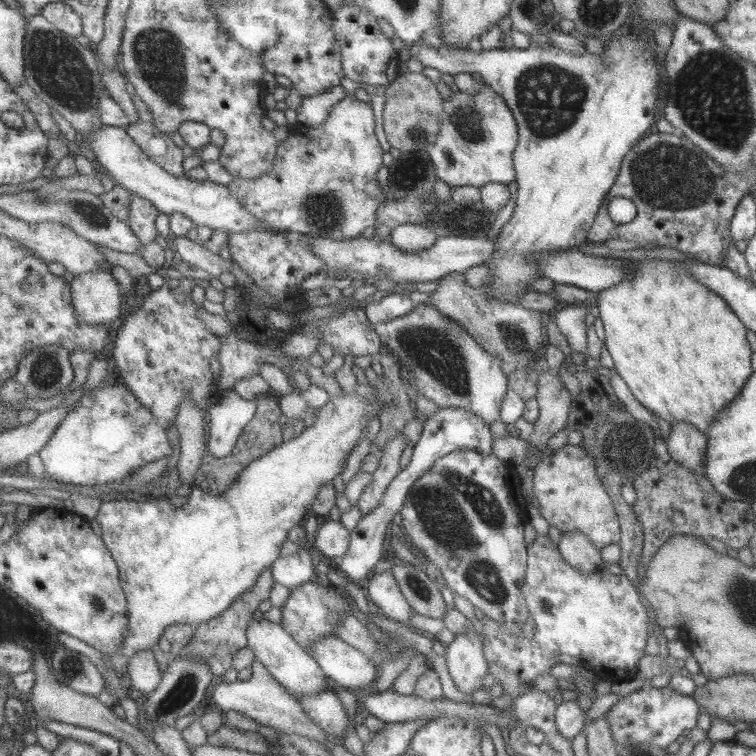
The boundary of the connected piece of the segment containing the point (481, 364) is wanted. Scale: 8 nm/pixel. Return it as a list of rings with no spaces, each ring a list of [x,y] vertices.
[[[421,303],[412,312],[395,318],[389,322],[379,322],[374,325],[375,331],[381,336],[386,348],[389,348],[401,364],[413,372],[415,386],[420,394],[427,397],[439,407],[461,408],[473,411],[473,414],[483,419],[487,425],[500,417],[501,403],[508,392],[508,379],[501,371],[501,361],[487,353],[473,335],[449,316],[443,315],[435,305]]]

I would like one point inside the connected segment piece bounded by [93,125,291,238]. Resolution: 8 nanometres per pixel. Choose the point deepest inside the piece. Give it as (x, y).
(206, 203)

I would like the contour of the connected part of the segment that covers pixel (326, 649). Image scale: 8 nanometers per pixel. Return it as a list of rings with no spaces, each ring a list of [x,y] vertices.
[[[337,635],[321,637],[315,643],[313,656],[335,687],[346,690],[369,688],[375,677],[379,677],[374,659]]]

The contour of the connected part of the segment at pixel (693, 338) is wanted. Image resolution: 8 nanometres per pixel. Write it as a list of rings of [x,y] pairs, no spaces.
[[[644,257],[645,258],[639,258],[639,260],[625,259],[624,264],[633,273],[627,273],[617,285],[597,293],[596,306],[599,309],[597,317],[601,319],[603,323],[606,349],[614,362],[614,370],[624,380],[625,384],[632,392],[632,395],[635,397],[635,400],[641,404],[641,406],[649,410],[651,414],[654,413],[663,420],[666,420],[669,425],[673,425],[673,423],[679,421],[685,421],[691,423],[693,427],[697,427],[701,433],[708,434],[709,425],[711,425],[715,413],[721,411],[721,408],[725,407],[727,403],[731,402],[733,398],[737,396],[737,393],[739,393],[741,387],[743,387],[745,381],[753,372],[749,365],[749,356],[752,350],[746,339],[745,326],[743,326],[739,318],[731,311],[731,307],[729,307],[719,295],[713,293],[713,291],[707,290],[707,287],[703,287],[699,281],[695,281],[695,278],[689,275],[689,271],[687,271],[685,267],[681,267],[678,262],[671,263],[658,260],[657,258]]]

